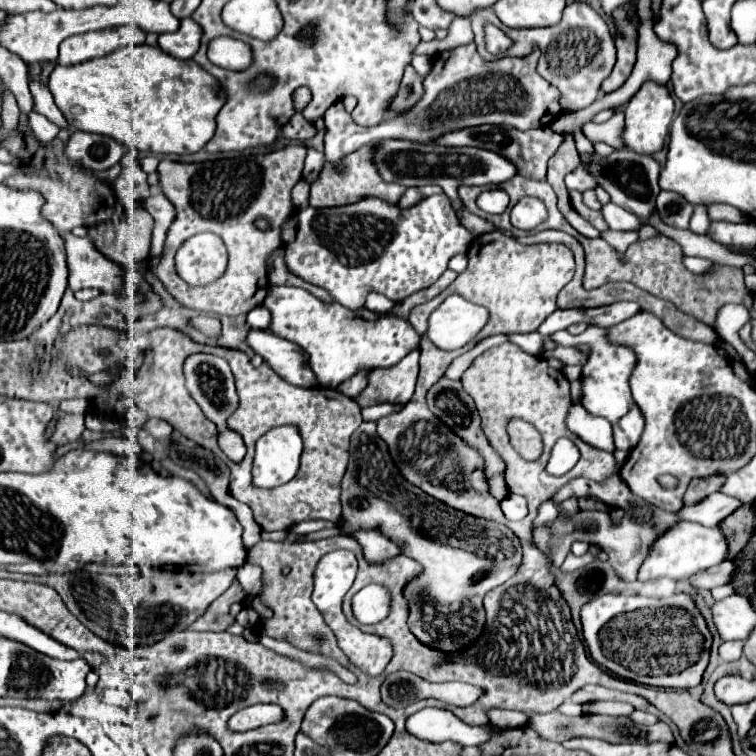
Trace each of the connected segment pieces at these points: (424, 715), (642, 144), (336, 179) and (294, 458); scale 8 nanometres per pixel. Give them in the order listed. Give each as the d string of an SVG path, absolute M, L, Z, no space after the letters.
M425 707L425 709L413 713L407 719L407 731L411 735L415 735L417 739L427 741L427 743L453 741L453 743L459 743L459 745L481 745L481 743L485 743L489 739L489 731L493 731L493 729L487 729L487 727L471 727L471 725L463 723L461 719L457 719L447 709L431 709L431 707Z
M647 81L641 85L641 89L633 95L633 99L625 107L625 127L621 131L621 141L625 149L641 155L653 155L663 149L665 137L669 133L669 125L675 113L673 99L665 85L657 85L653 81Z
M369 143L365 147L361 147L359 151L351 153L349 157L343 157L341 163L343 163L343 171L339 169L339 165L335 163L325 163L319 177L311 183L311 195L309 195L309 205L313 207L337 207L337 205L347 205L347 203L355 203L359 201L361 197L381 197L389 203L397 203L399 197L403 195L405 187L403 185L397 185L397 183L386 182L379 177L377 169L373 167L371 163L371 157L373 157L373 149L375 149L375 143Z
M281 425L269 429L265 435L257 439L255 445L255 461L253 461L253 483L257 487L277 487L291 481L299 469L299 455L303 451L301 433L295 425Z

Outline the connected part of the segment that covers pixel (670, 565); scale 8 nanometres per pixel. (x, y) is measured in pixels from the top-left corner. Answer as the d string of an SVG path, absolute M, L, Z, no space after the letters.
M677 521L671 525L661 537L651 545L645 561L639 569L639 581L647 581L653 577L669 577L669 579L689 579L701 569L713 567L725 561L727 555L727 541L719 527L703 527L693 521Z

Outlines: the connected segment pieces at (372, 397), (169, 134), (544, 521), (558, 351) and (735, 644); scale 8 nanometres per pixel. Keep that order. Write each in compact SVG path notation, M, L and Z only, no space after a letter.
M419 349L411 351L397 365L387 369L373 369L367 375L367 387L353 399L359 407L373 403L407 403L415 391L419 373Z
M147 43L135 47L117 49L101 59L77 63L77 65L55 65L49 75L49 91L53 93L55 105L69 121L71 129L99 133L113 137L115 141L145 153L195 153L205 147L205 143L215 133L215 117L225 103L225 93L221 91L215 77L209 77L195 61L181 61L169 57L157 47Z
M545 501L545 503L539 507L539 515L537 515L533 527L537 529L537 527L545 527L545 525L553 523L553 521L557 519L557 513L559 513L557 507L555 507L551 501Z
M555 347L555 349L547 349L545 357L557 357L559 361L563 361L565 365L583 365L587 361L587 353L583 351L575 351L573 347Z
M733 639L733 641L723 641L719 647L719 657L721 661L737 661L741 657L745 639Z

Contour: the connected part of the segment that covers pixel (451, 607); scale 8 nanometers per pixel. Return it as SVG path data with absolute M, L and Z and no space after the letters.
M361 423L357 427L357 431L353 433L351 437L351 445L349 445L349 465L347 465L347 471L345 471L345 481L343 481L343 493L341 493L341 505L343 505L343 511L341 511L341 519L337 523L331 523L331 527L337 527L337 529L345 529L345 533L349 533L349 529L381 529L381 533L385 533L389 539L397 541L397 545L401 545L401 553L415 559L419 565L421 565L421 575L417 577L417 585L405 585L405 599L407 599L407 607L409 607L409 629L415 633L415 637L421 641L421 643L427 643L429 647L437 647L441 651L457 651L457 649L463 649L467 647L483 629L483 619L485 619L485 611L483 611L483 603L481 599L485 597L487 591L491 591L493 587L505 583L513 573L515 569L519 567L519 561L521 561L521 545L519 545L519 539L513 535L511 529L507 529L505 525L499 525L499 523L493 523L493 521L485 521L485 519L479 519L479 517L473 517L473 515L467 515L467 513L461 513L461 511L455 511L443 503L437 503L433 497L425 495L421 489L413 487L411 483L407 483L403 479L403 475L399 473L399 469L395 467L389 451L387 451L387 445L385 441L377 435L377 425L375 423Z

